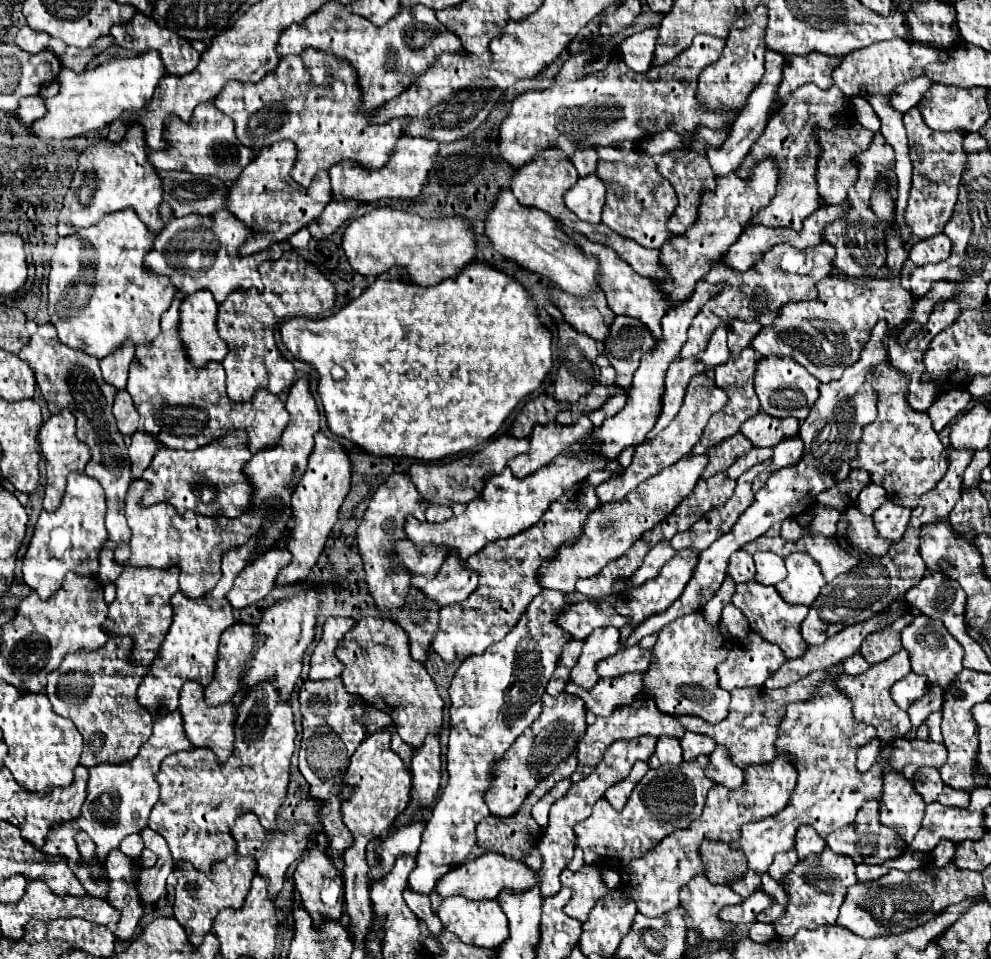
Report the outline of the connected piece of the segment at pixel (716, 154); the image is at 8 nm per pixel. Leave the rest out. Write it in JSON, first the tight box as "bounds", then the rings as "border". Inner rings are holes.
{"bounds":[706,51,786,175],"border":[[[766,51],[766,73],[762,77],[762,81],[756,85],[754,93],[750,93],[748,97],[748,103],[746,103],[746,109],[742,109],[742,113],[738,115],[738,119],[734,121],[732,125],[732,131],[730,131],[730,139],[726,139],[726,145],[722,145],[722,149],[708,149],[706,151],[706,157],[714,169],[716,175],[726,175],[734,169],[740,167],[740,163],[746,159],[746,155],[750,153],[752,145],[758,141],[758,137],[764,133],[770,117],[772,117],[772,107],[774,107],[774,101],[778,99],[778,85],[782,81],[782,69],[784,69],[784,63],[786,59],[782,57],[782,53],[774,53],[774,51]]]}

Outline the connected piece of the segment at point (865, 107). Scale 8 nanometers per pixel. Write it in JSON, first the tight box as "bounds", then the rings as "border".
{"bounds":[850,95,880,133],"border":[[[860,95],[852,97],[850,101],[852,101],[852,107],[854,107],[854,117],[856,117],[856,121],[858,121],[862,127],[866,127],[866,129],[870,129],[870,131],[874,131],[874,133],[880,131],[880,119],[878,119],[878,115],[874,113],[872,105],[870,105],[864,97],[860,97]]]}

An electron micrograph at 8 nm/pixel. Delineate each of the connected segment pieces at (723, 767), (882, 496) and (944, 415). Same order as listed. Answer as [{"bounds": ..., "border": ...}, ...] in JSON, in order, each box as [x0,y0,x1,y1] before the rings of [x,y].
[{"bounds":[706,745,744,789],"border":[[[718,745],[714,749],[714,753],[710,755],[710,763],[706,767],[706,777],[714,779],[716,783],[726,785],[728,789],[738,789],[744,781],[744,771],[738,769],[738,765],[734,765],[730,761],[730,755],[726,753],[726,749],[722,749],[722,745]]]},{"bounds":[858,483,886,515],"border":[[[870,483],[860,495],[858,495],[858,511],[866,513],[866,515],[872,515],[880,505],[886,503],[886,491],[882,489],[882,485],[874,485]]]},{"bounds":[928,389,972,433],"border":[[[952,389],[948,393],[942,393],[938,397],[938,401],[930,407],[930,413],[928,413],[932,419],[934,431],[940,433],[952,419],[956,419],[966,409],[970,399],[972,399],[972,395],[962,389]]]}]

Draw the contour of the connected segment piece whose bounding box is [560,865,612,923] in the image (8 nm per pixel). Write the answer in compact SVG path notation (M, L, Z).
M584 865L580 871L570 871L564 869L560 875L560 883L562 887L572 889L572 897L566 903L564 911L570 917L576 917L578 921L586 921L586 917L590 915L590 909L596 905L596 901L610 893L612 889L602 881L602 873L598 867L594 865Z

